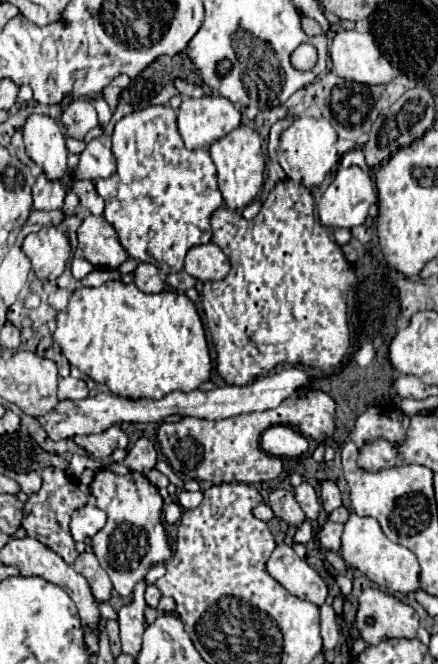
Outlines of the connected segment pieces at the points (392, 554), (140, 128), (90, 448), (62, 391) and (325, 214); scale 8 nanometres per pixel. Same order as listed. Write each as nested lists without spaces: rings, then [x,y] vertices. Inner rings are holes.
[[[355,512],[349,514],[349,520],[345,522],[345,530],[341,536],[341,554],[343,560],[351,566],[355,566],[359,572],[363,572],[371,582],[385,586],[389,592],[415,592],[419,588],[419,562],[417,556],[409,550],[403,548],[383,534],[379,528],[379,522],[369,516],[357,516]]]
[[[165,104],[149,106],[121,118],[113,132],[113,156],[117,164],[115,174],[95,182],[99,196],[105,200],[105,220],[117,230],[123,248],[127,254],[135,256],[135,260],[155,262],[159,268],[167,268],[167,272],[181,272],[187,250],[211,240],[213,232],[209,218],[223,204],[221,192],[217,188],[215,164],[209,152],[185,148],[177,132],[175,110]]]
[[[111,426],[105,432],[91,434],[91,436],[75,436],[73,438],[79,446],[83,446],[95,460],[105,460],[117,448],[127,448],[129,438],[119,426]]]
[[[67,376],[59,380],[59,400],[83,400],[89,396],[89,388],[85,380]]]
[[[349,166],[349,168],[341,168],[335,174],[333,182],[329,184],[325,194],[317,202],[317,210],[319,210],[319,218],[321,218],[323,226],[351,230],[351,228],[361,226],[365,222],[369,206],[375,202],[377,202],[377,190],[375,190],[371,176],[367,172],[363,172],[359,166]]]

